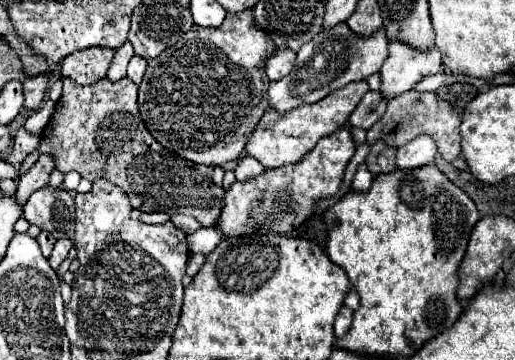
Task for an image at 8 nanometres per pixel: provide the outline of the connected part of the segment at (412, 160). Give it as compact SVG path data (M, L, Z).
M420 134L418 138L410 140L408 144L398 148L396 154L396 168L404 168L404 170L412 170L418 166L426 166L434 162L438 148L432 136L428 134Z

